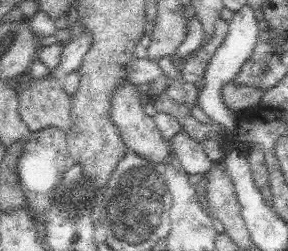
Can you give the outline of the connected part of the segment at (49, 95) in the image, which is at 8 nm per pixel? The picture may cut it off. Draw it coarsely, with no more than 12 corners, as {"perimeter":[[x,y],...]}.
{"perimeter":[[50,75],[18,89],[18,113],[32,133],[68,135],[72,97]]}

